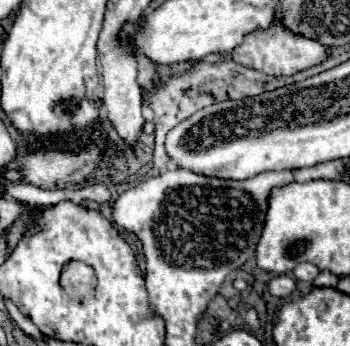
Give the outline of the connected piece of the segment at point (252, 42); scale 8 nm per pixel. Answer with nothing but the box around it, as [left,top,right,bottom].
[230,24,328,78]

